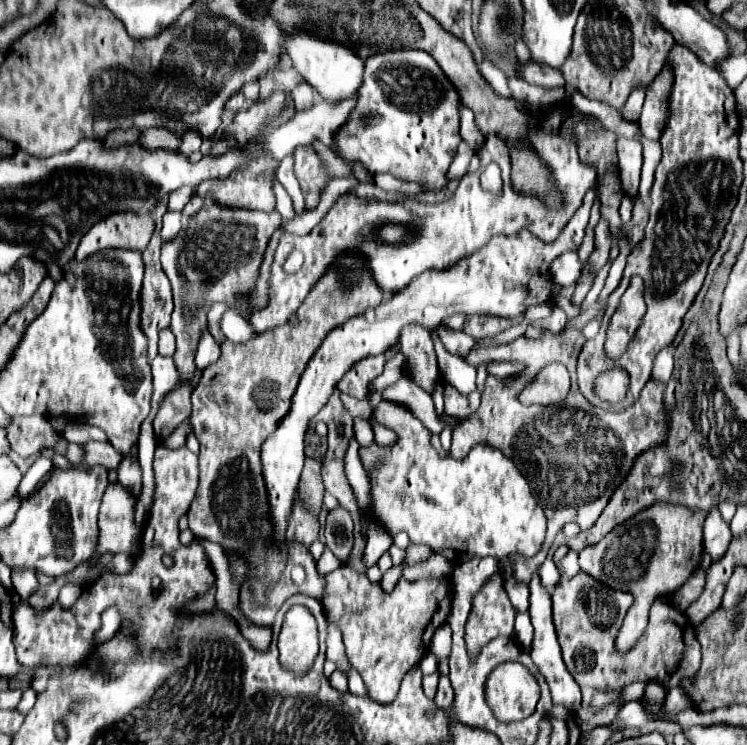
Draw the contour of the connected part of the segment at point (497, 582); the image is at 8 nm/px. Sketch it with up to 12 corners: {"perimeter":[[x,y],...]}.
{"perimeter":[[492,578],[474,598],[466,650],[514,632],[516,610]]}

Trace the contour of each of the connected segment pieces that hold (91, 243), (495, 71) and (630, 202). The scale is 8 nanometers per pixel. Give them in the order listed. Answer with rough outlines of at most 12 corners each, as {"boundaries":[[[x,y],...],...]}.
{"boundaries":[[[114,212],[82,238],[76,258],[106,248],[144,252],[150,214]],[[487,59],[478,67],[497,95],[512,97],[508,78]],[[624,194],[619,215],[623,224],[632,217],[634,198]]]}

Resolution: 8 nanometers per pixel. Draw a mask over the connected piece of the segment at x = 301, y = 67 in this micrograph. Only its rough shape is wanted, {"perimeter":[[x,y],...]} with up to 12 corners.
{"perimeter":[[284,32],[284,52],[330,102],[362,86],[364,60],[308,32]]}

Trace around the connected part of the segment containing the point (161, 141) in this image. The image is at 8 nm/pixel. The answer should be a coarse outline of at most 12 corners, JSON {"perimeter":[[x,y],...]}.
{"perimeter":[[144,130],[142,148],[178,152],[180,140],[166,130]]}

